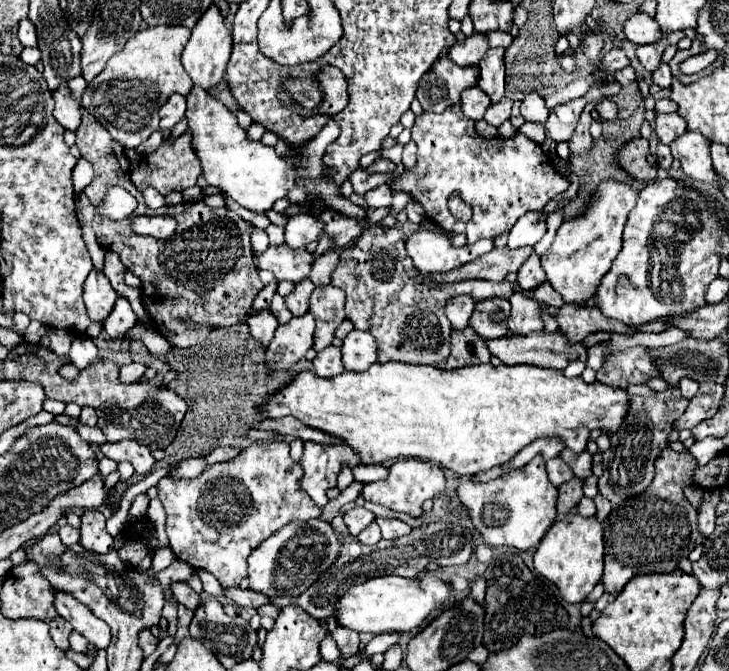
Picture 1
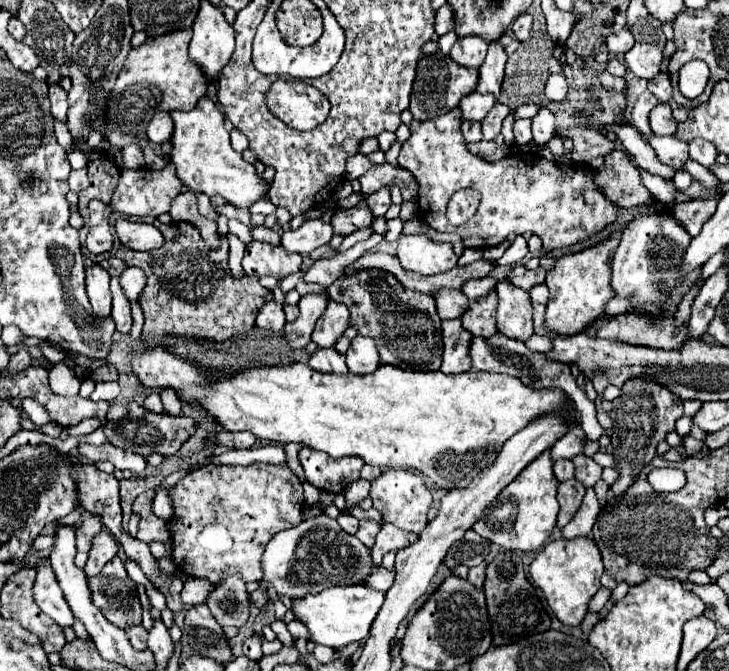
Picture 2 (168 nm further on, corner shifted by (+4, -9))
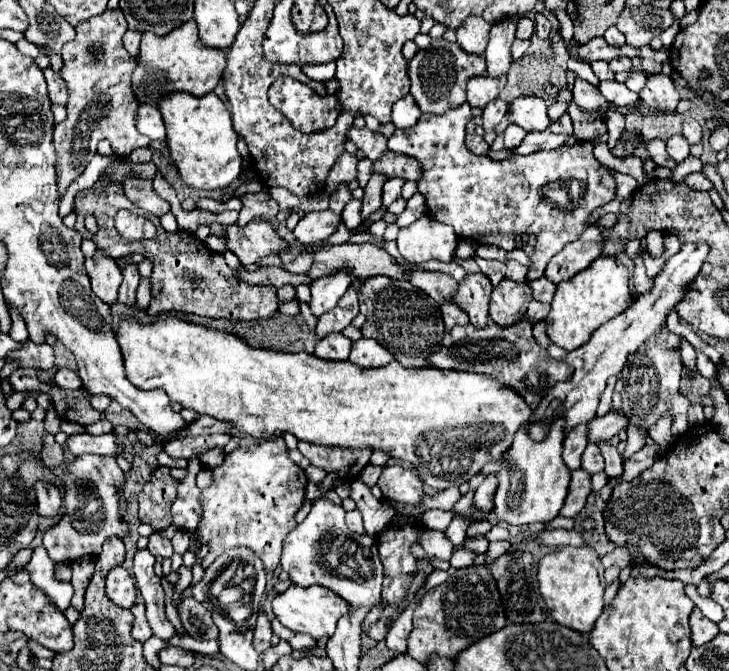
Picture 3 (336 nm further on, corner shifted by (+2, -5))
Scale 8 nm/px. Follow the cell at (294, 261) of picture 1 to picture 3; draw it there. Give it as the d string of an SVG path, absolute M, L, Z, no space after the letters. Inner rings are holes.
M252 220L244 228L232 224L226 230L226 240L226 248L238 256L242 266L252 266L270 254L282 256L290 250L288 242L276 234L270 222L264 220Z

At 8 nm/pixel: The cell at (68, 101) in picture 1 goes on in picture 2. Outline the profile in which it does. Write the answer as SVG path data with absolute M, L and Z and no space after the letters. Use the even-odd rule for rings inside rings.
M50 84L50 110L52 110L52 116L58 118L60 122L66 122L66 112L68 112L68 102L66 102L66 92L58 86L58 84Z

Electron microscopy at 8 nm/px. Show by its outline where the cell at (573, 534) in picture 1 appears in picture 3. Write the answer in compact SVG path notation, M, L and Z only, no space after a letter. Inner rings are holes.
M562 546L550 550L546 556L542 556L538 564L538 582L540 592L546 602L546 608L550 610L552 618L568 626L576 632L588 634L596 622L596 618L602 614L602 596L606 584L600 578L600 556L592 546Z

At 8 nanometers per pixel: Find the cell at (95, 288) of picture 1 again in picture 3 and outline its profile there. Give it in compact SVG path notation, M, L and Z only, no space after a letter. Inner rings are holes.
M96 252L92 258L86 260L86 272L92 282L92 292L106 304L114 304L118 296L118 288L122 282L120 268L116 266L114 258L108 258Z

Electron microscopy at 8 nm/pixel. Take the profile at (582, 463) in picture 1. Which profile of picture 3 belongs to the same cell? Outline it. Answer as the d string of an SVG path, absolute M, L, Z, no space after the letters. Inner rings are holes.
M592 444L586 446L586 450L582 454L582 470L586 470L588 474L596 474L596 472L604 470L604 458L602 458L598 446L592 446Z

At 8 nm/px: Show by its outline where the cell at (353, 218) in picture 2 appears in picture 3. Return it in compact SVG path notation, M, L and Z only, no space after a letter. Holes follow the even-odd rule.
M374 174L374 176L368 180L368 184L366 184L366 188L364 188L362 212L360 212L360 216L362 216L364 222L370 218L370 214L374 214L376 210L380 210L380 206L382 206L382 186L384 186L384 182L386 182L386 180L384 180L380 174Z

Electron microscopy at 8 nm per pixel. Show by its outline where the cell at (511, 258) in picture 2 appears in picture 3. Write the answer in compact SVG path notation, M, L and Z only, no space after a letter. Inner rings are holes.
M474 258L480 266L480 270L490 278L490 282L496 286L502 278L504 278L504 270L506 270L506 264L498 262L498 260L482 260L482 258Z

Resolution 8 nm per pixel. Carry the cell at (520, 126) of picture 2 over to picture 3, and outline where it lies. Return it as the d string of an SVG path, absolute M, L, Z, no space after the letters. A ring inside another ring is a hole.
M510 124L510 126L506 128L506 132L504 132L504 146L506 146L506 148L516 148L516 146L520 146L520 142L524 140L526 134L528 134L528 132L524 132L518 124Z

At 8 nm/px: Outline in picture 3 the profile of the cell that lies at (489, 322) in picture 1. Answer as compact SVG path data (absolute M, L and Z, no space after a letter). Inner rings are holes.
M478 272L468 274L464 282L460 282L460 290L456 292L456 304L470 318L470 324L484 328L488 322L488 302L492 294L490 280Z

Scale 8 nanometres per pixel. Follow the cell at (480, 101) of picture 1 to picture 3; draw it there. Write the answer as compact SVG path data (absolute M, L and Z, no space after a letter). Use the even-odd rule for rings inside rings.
M480 76L480 78L472 78L468 82L466 88L466 102L472 108L480 108L484 110L484 106L492 100L498 98L498 94L504 88L504 78L488 78L488 76Z

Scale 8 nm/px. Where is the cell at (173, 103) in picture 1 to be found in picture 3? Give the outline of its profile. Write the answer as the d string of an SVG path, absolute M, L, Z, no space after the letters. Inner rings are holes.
M140 106L138 108L138 124L136 126L150 140L164 140L166 138L162 114L160 114L160 110L156 106Z

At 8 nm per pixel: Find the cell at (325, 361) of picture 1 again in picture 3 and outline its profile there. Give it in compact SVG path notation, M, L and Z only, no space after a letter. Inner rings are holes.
M330 334L316 344L314 356L322 360L348 360L352 342L344 334Z

